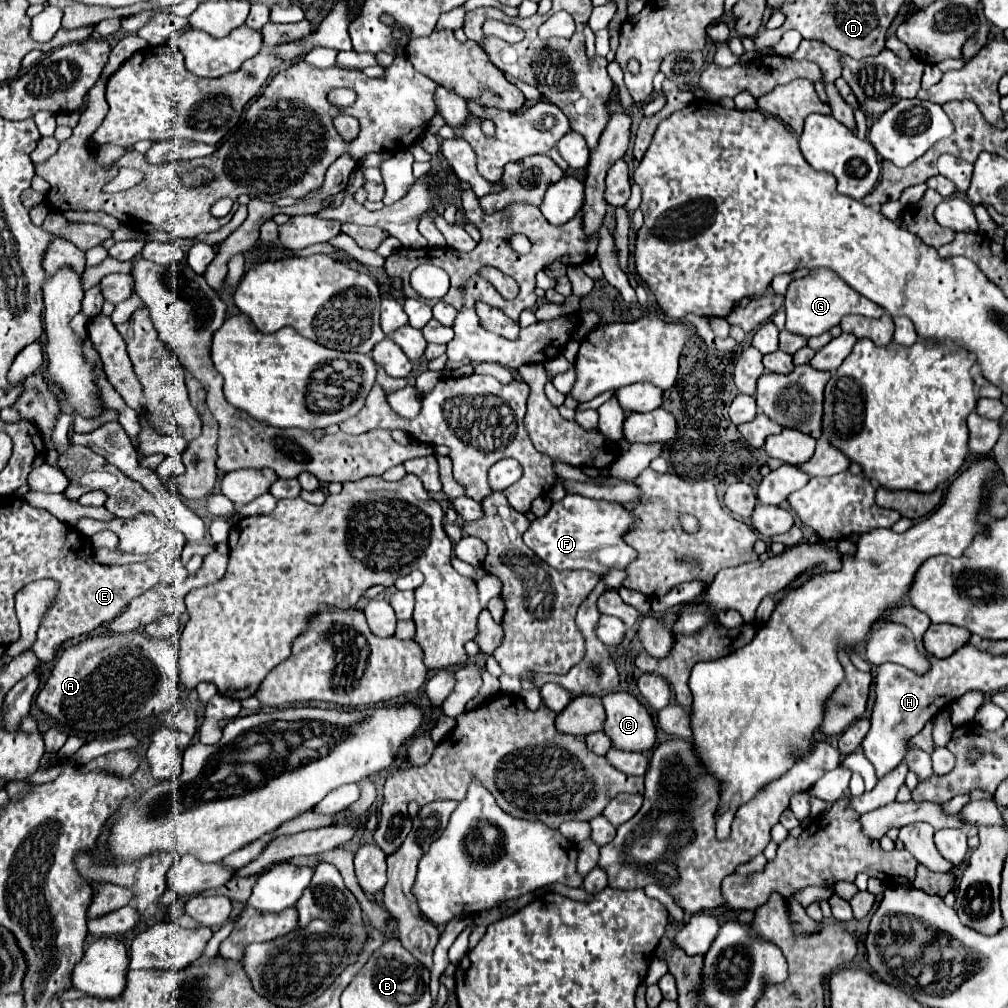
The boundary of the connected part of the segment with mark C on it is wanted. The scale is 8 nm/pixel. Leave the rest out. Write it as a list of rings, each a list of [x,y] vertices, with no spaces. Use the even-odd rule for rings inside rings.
[[[627,692],[607,694],[603,698],[607,712],[605,734],[613,740],[613,746],[629,752],[647,752],[655,744],[655,722],[647,708]]]

